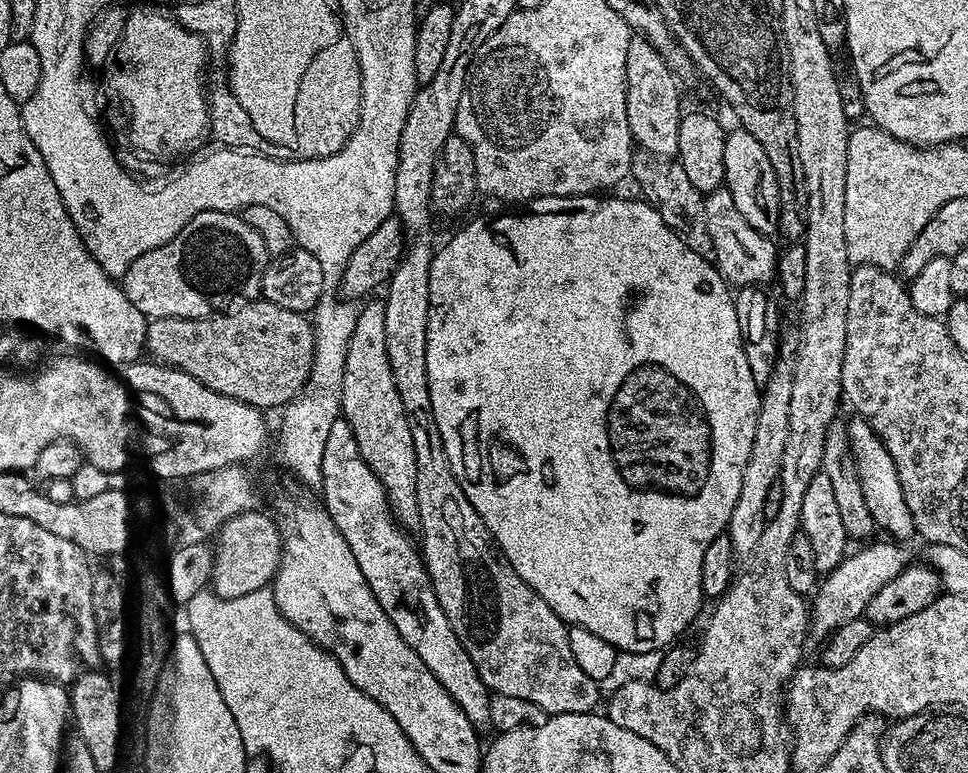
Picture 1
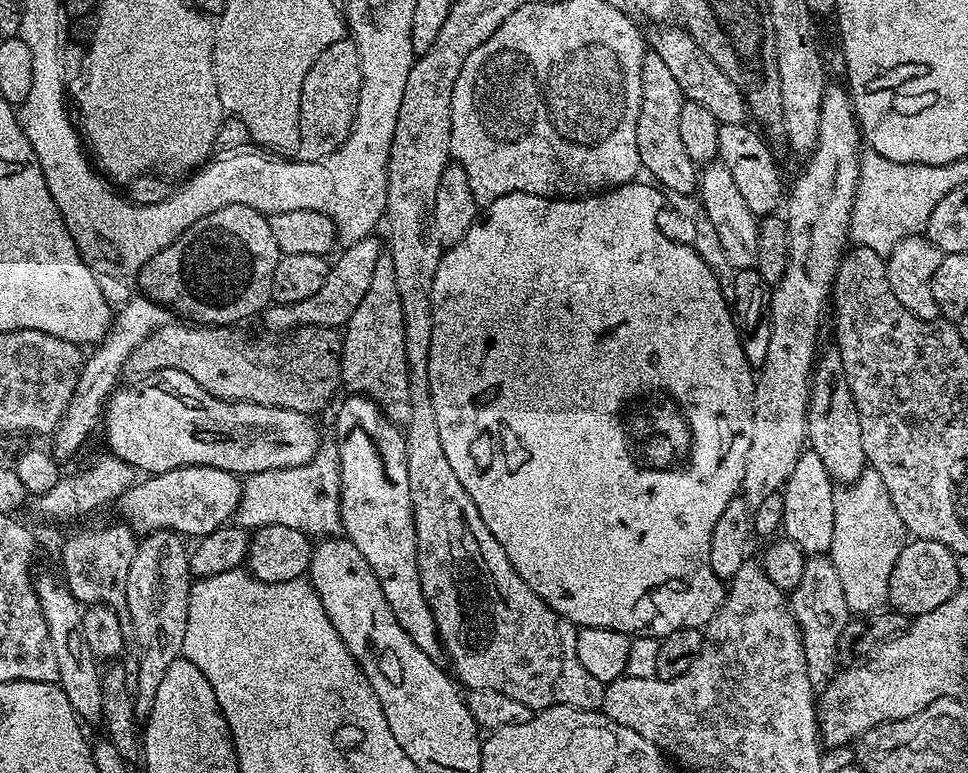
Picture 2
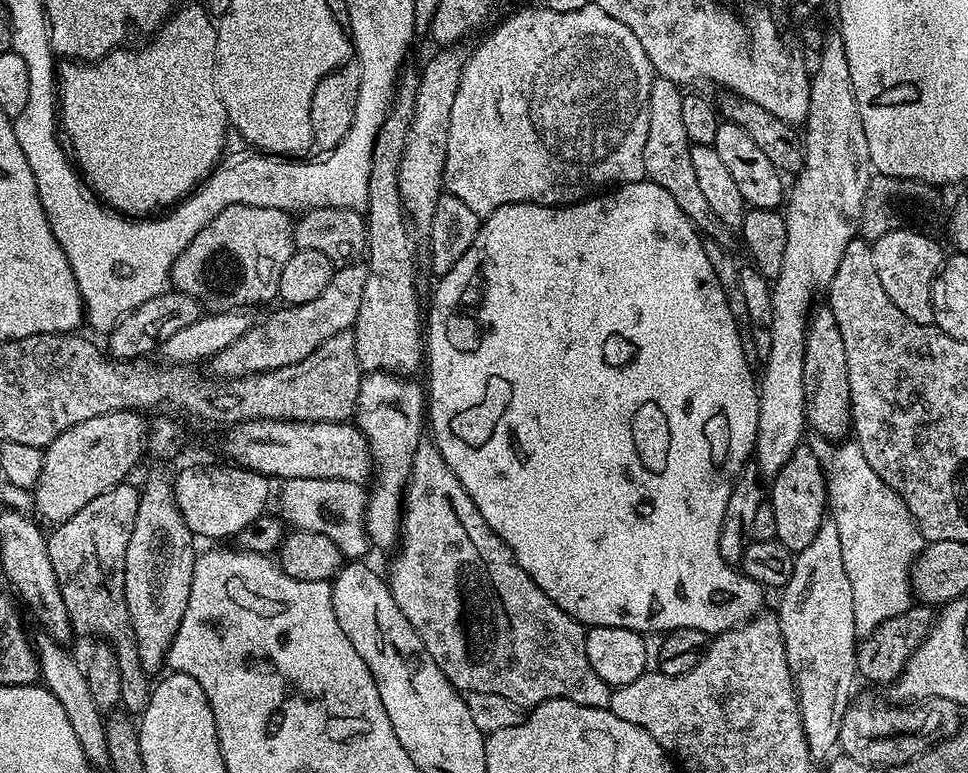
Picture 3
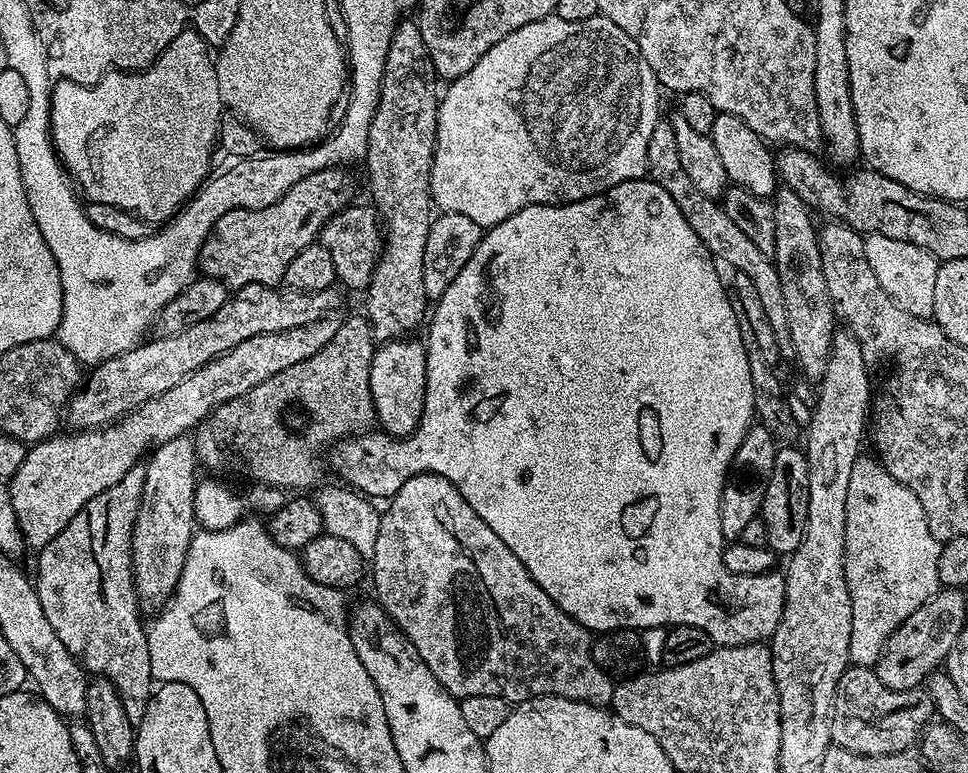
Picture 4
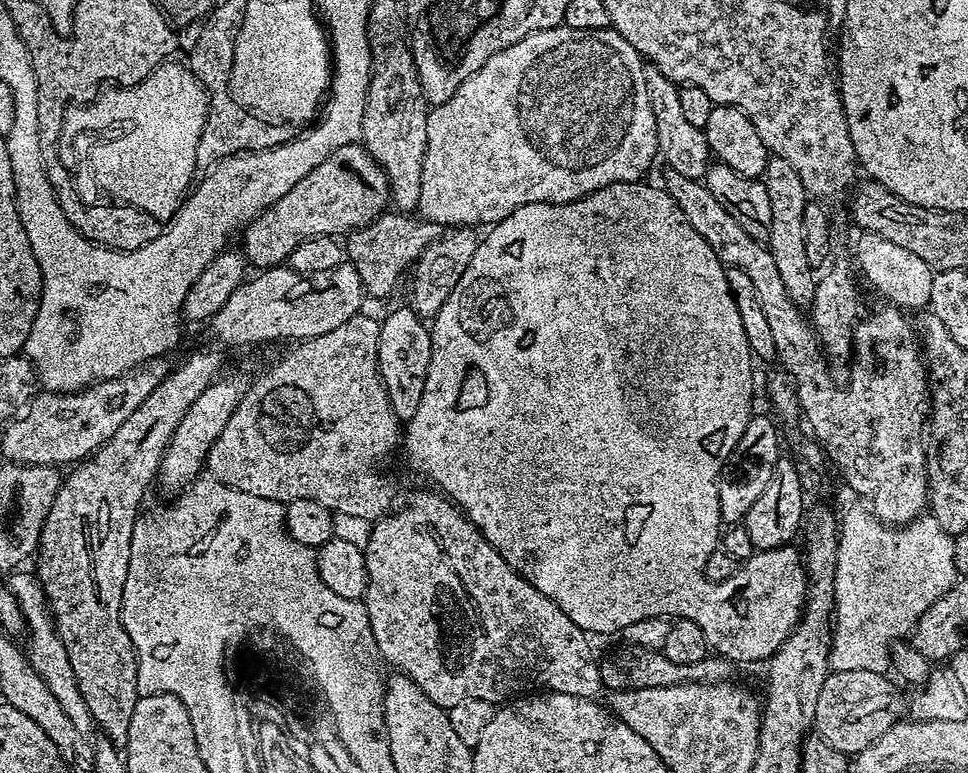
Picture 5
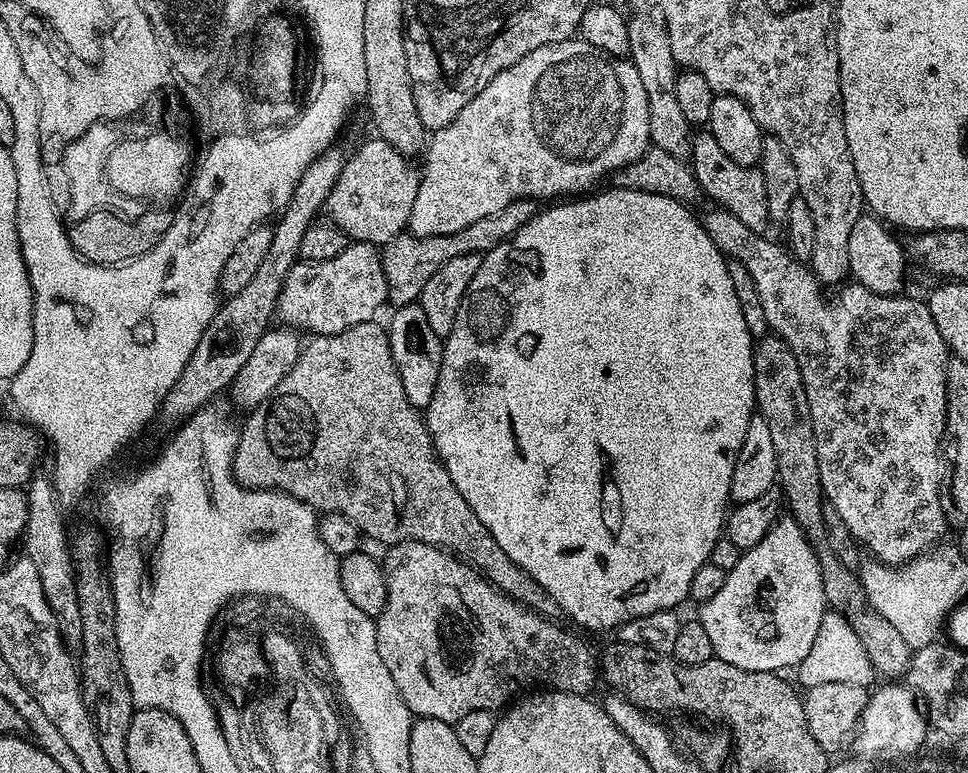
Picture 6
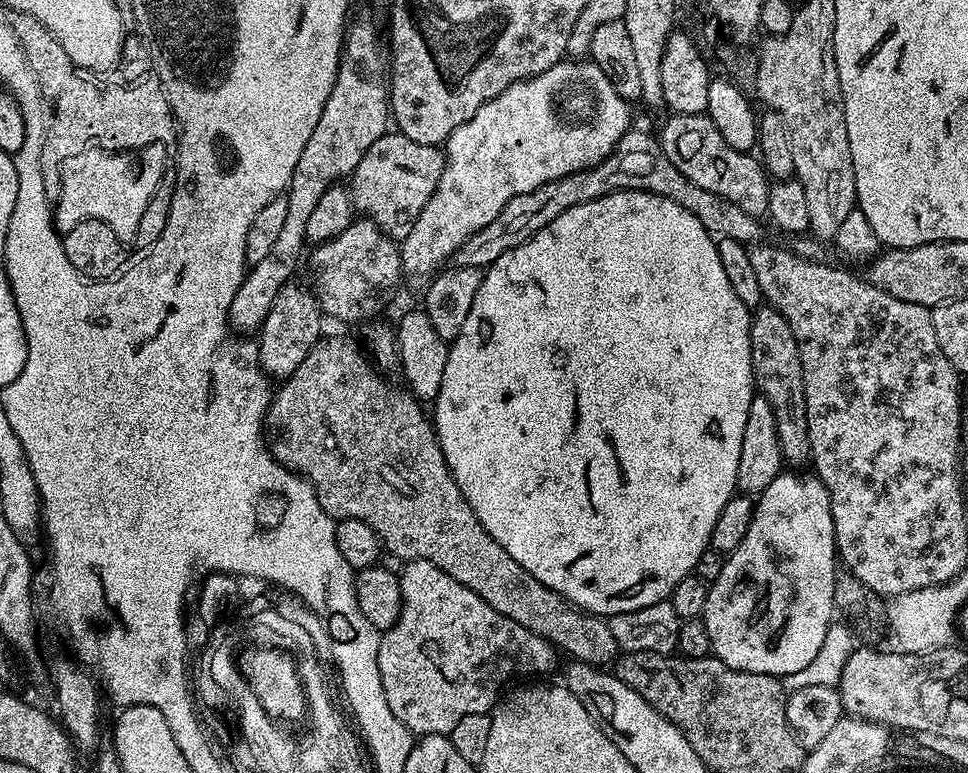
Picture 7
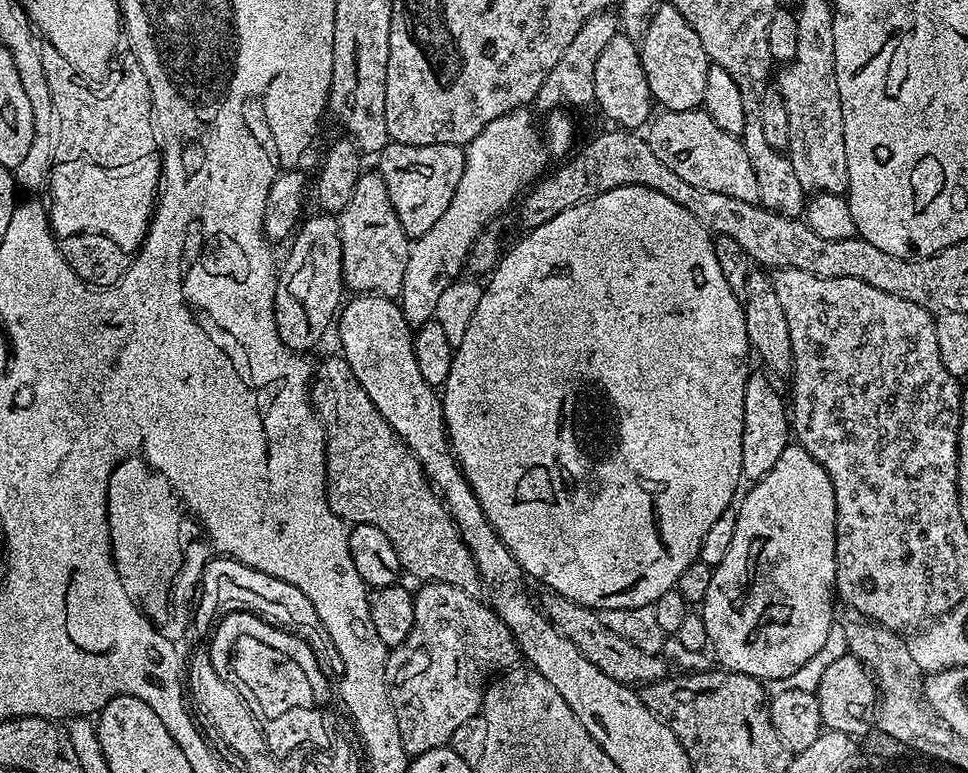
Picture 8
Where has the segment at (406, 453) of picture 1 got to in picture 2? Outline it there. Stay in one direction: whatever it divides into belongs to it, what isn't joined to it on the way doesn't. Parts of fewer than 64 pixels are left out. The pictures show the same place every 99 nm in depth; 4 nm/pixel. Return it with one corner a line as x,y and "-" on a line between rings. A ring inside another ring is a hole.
381,255
378,266
374,266
374,279
370,290
358,302
358,310
342,329
344,346
340,355
340,378
349,393
370,398
393,424
407,425
410,418
410,374
406,362
406,330
402,318
402,298
398,296
398,278
394,274
392,257

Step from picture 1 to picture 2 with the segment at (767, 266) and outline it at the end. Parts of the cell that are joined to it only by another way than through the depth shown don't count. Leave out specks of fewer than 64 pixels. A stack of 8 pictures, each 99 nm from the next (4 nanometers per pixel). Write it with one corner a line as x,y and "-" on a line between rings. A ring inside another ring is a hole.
713,162
703,169
698,176
698,199
704,208
709,224
718,234
723,253
726,254
730,266
741,268
755,268
758,262
758,217
746,206
742,194
738,190
730,170
719,162

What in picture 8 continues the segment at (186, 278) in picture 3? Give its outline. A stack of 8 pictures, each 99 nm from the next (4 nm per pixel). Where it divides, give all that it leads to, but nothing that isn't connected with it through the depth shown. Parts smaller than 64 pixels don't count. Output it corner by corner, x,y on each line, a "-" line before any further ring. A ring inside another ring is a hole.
389,142
384,147
383,155
388,156
388,194
394,210
398,214
398,222
408,237
415,238
426,234
442,214
446,214
446,206
450,206
450,198
454,198
454,190
458,190
458,182
462,182
465,149
459,144
431,144
430,146
410,146

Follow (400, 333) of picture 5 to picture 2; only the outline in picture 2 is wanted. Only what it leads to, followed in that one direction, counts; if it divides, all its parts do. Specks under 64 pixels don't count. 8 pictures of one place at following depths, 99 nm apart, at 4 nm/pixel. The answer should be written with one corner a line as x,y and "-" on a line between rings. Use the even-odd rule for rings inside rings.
348,394
345,397
344,401
342,401
343,399
339,401
341,404
340,409
336,412
336,433
334,433
340,450
340,513
342,514
343,535
350,542
354,542
354,546
358,546
358,551
362,553
362,558
366,558
366,562
370,562
370,570
374,570
374,578
378,578
378,586
382,586
382,594
386,594
386,602
390,602
390,610
394,610
394,618
398,618
398,626
402,626
402,630
406,630
406,634
410,634
410,638
414,638
414,646
418,646
418,650
422,650
422,654
426,654
431,660
443,661
446,653
440,642
440,631
434,620
434,614
426,602
426,594
422,592
422,582
418,572
418,534
414,526
414,506
410,498
410,474
406,466
406,438
401,425
393,424
391,420
385,418
383,412
370,398
355,394

